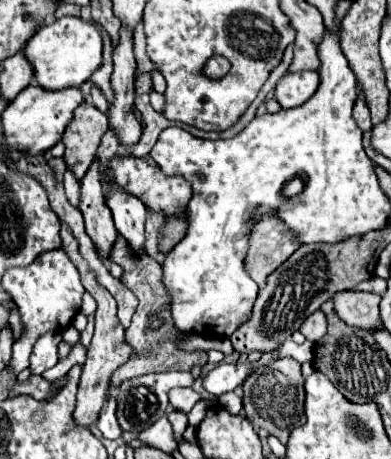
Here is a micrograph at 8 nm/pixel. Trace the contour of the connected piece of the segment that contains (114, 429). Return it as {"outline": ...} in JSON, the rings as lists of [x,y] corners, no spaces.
{"outline":[[[114,393],[106,399],[106,405],[104,405],[96,425],[98,425],[98,429],[102,431],[102,435],[106,439],[116,439],[116,437],[122,435],[122,429],[120,429],[120,425],[116,421],[116,399],[114,399]]]}

